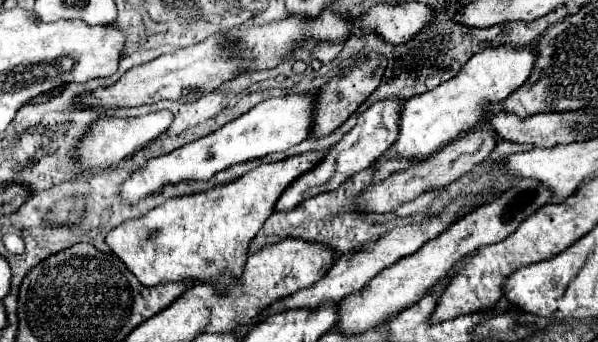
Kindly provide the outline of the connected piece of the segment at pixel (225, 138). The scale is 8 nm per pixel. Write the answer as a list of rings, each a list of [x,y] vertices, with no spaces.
[[[317,88],[301,92],[301,94],[289,94],[283,98],[269,98],[243,116],[227,122],[217,132],[203,136],[191,144],[185,144],[183,148],[173,150],[171,154],[159,156],[149,160],[141,170],[133,172],[129,180],[121,184],[121,198],[125,202],[139,202],[147,194],[161,190],[165,184],[177,184],[183,180],[209,180],[213,174],[233,166],[241,164],[253,158],[261,158],[271,152],[285,152],[287,148],[303,142],[311,134],[311,124],[315,116],[315,98]]]

